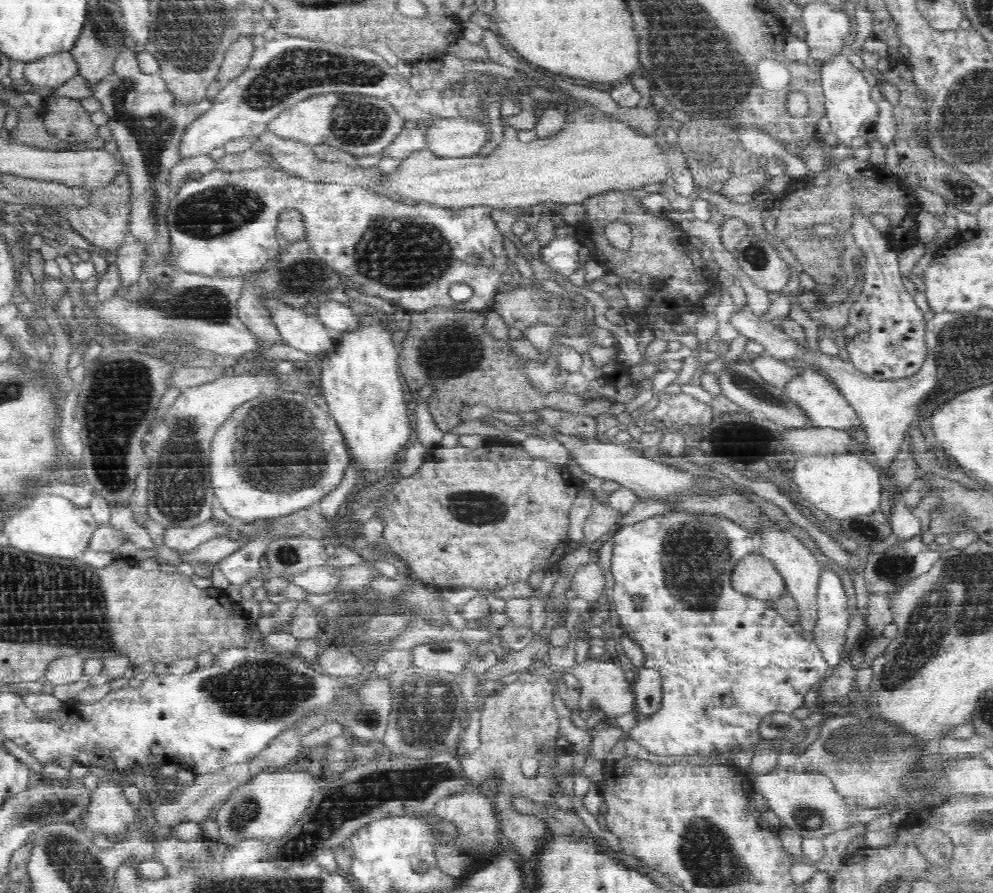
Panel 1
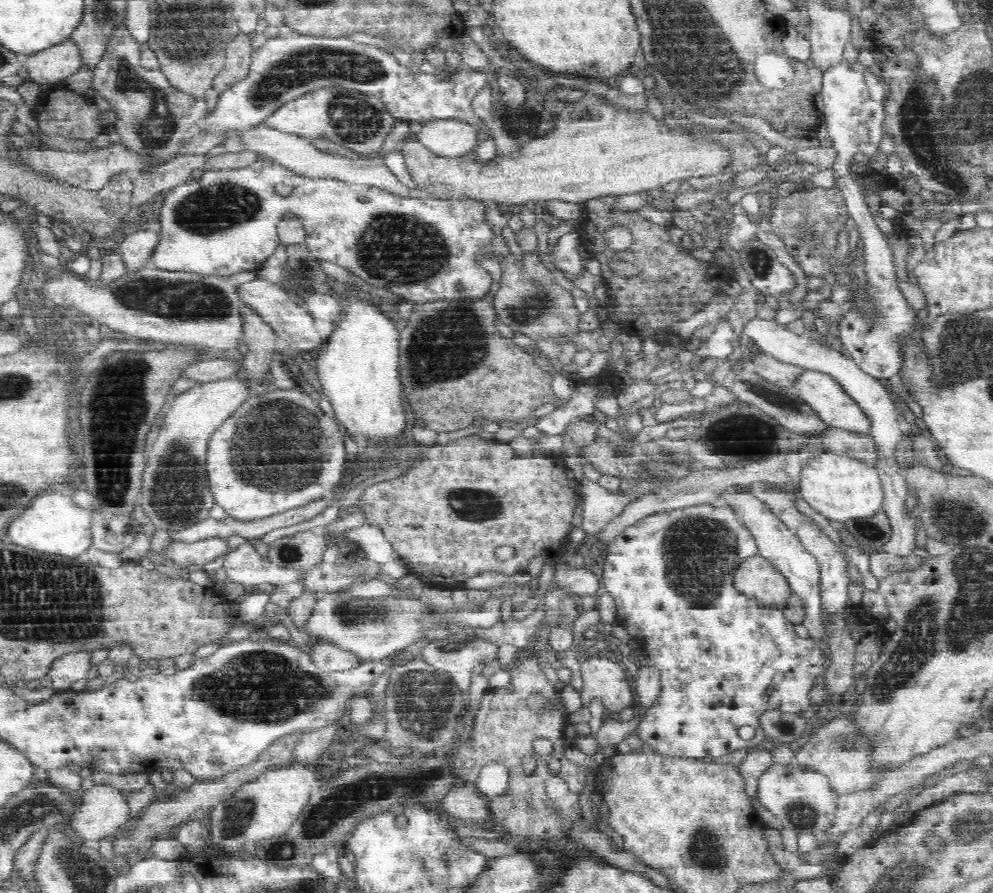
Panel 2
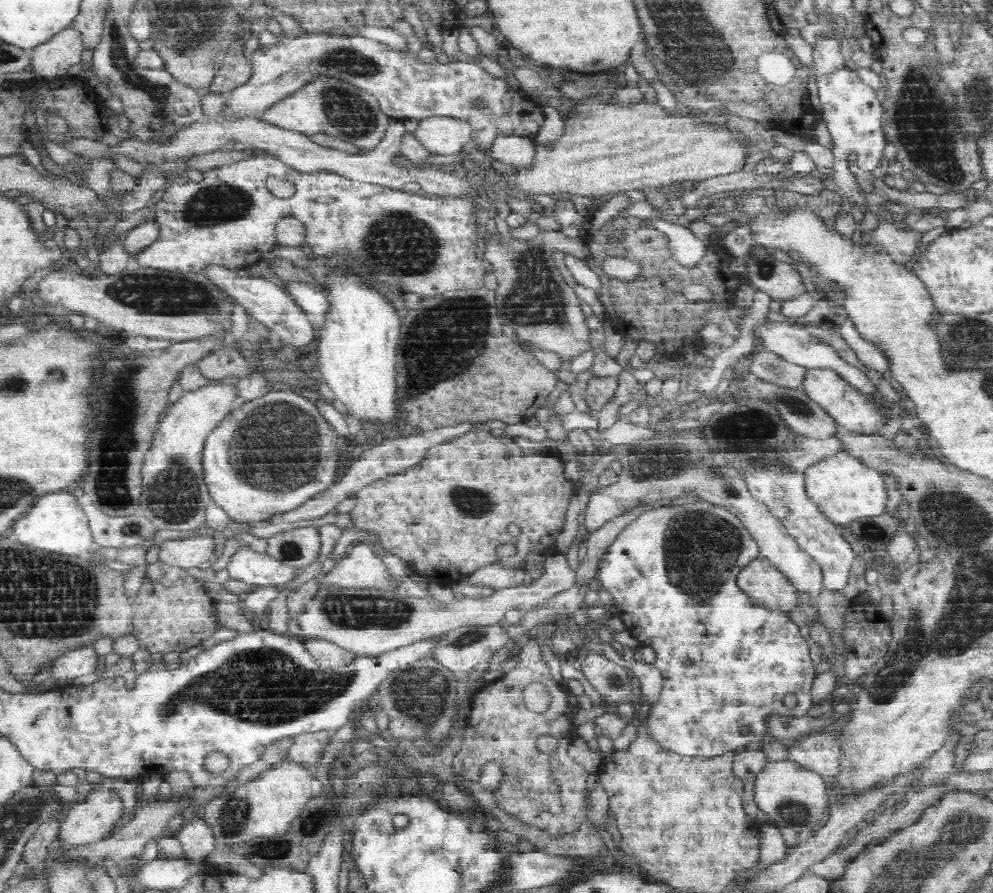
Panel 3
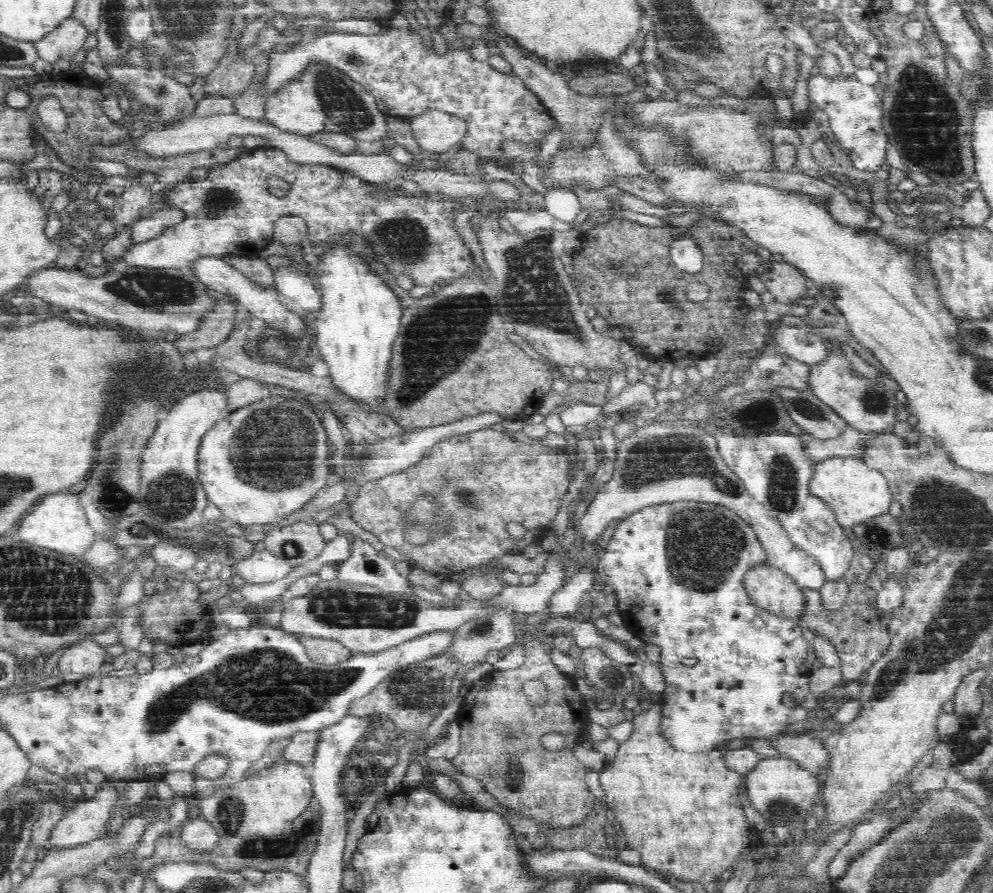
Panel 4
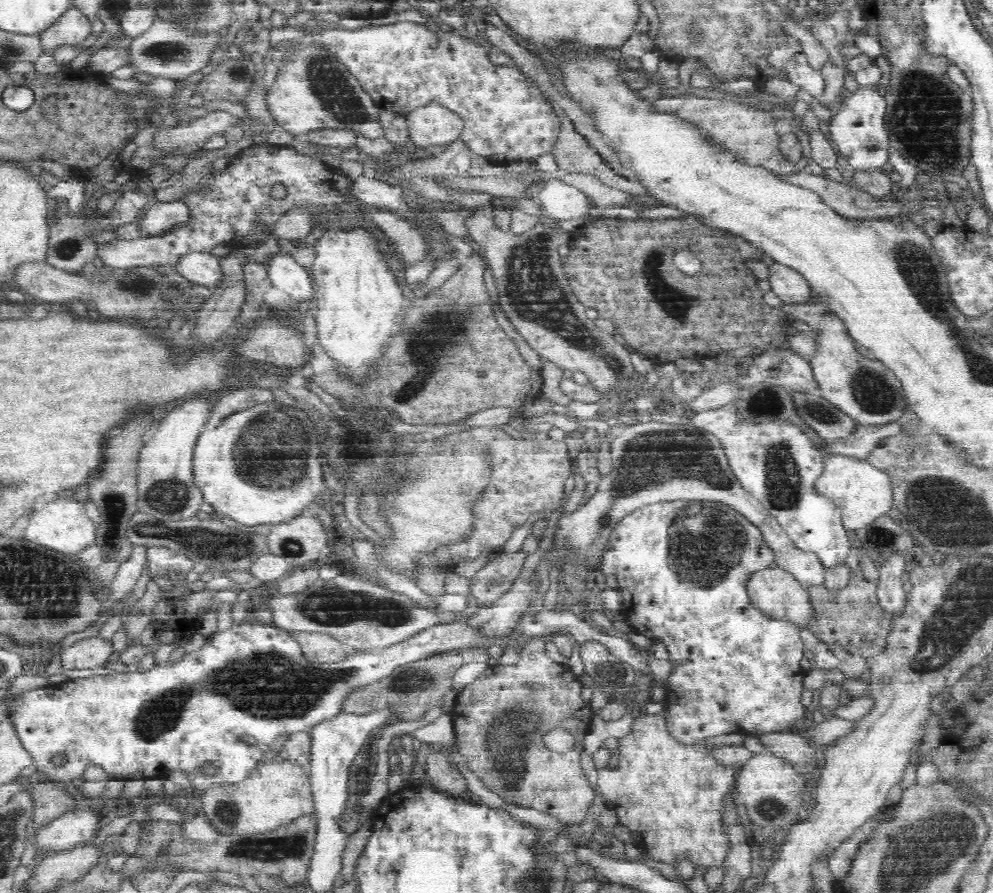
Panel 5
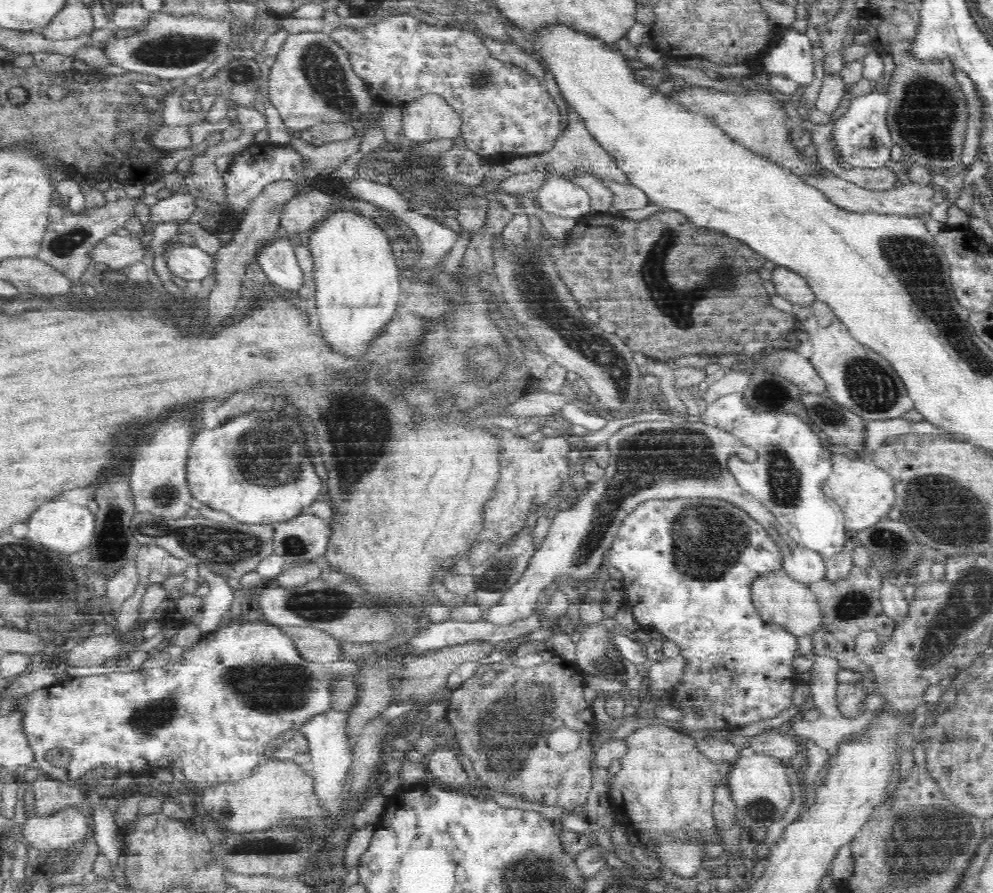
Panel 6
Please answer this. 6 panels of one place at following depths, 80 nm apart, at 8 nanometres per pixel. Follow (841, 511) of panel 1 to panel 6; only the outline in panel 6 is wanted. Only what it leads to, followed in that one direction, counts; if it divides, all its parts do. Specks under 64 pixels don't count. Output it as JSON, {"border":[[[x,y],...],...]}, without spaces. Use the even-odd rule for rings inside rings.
{"border":[[[834,449],[832,474],[822,486],[823,493],[831,498],[845,516],[845,527],[850,534],[870,528],[880,522],[892,510],[896,502],[895,482],[873,462],[857,456],[844,455],[842,450]]]}

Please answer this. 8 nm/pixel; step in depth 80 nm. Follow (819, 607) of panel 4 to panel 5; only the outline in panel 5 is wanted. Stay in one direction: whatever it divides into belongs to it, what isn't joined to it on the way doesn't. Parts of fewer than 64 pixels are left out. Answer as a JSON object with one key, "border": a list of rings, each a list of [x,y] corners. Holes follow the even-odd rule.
{"border":[[[852,571],[850,578],[842,588],[832,590],[824,584],[807,586],[810,601],[817,612],[816,622],[807,628],[839,660],[839,669],[848,679],[867,675],[866,656],[878,655],[884,650],[886,639],[892,630],[893,616],[879,605],[877,583],[864,579],[862,571]],[[863,635],[877,635],[873,642],[863,642]]]}

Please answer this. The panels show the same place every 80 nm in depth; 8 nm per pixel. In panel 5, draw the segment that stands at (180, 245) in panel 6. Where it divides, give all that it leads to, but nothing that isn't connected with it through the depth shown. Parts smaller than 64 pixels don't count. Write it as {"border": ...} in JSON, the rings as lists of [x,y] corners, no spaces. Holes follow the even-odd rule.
{"border":[[[190,250],[180,254],[170,268],[195,286],[202,285],[211,289],[222,279],[218,259],[210,252]]]}

